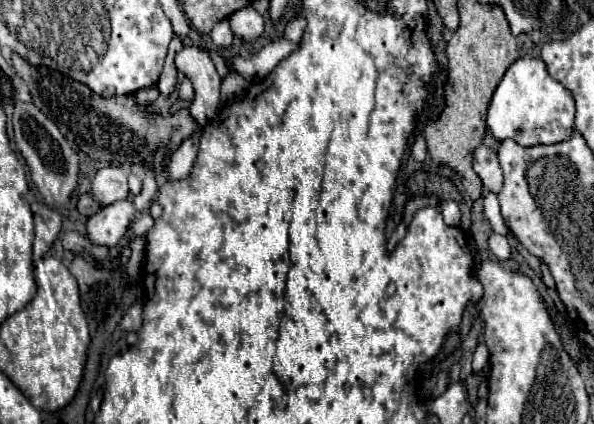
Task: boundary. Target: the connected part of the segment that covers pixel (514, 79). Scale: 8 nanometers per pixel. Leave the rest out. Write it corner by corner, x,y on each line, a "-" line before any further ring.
522,57
504,73
488,107
486,125
498,141
514,139
522,147
554,145
568,141
574,133
574,97
556,81
542,59

